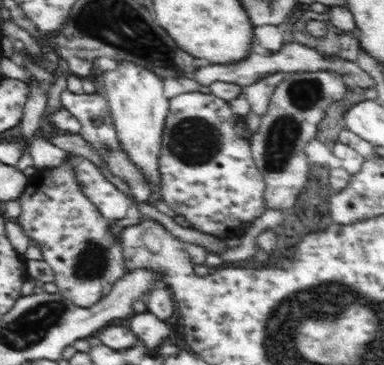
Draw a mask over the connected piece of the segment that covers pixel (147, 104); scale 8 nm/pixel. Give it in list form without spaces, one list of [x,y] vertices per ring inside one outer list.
[[[123,61],[116,70],[101,72],[100,82],[104,98],[110,105],[109,111],[116,129],[117,139],[132,164],[144,175],[148,184],[160,188],[161,175],[158,158],[162,148],[165,120],[170,109],[170,100],[164,97],[163,80],[154,71]]]

